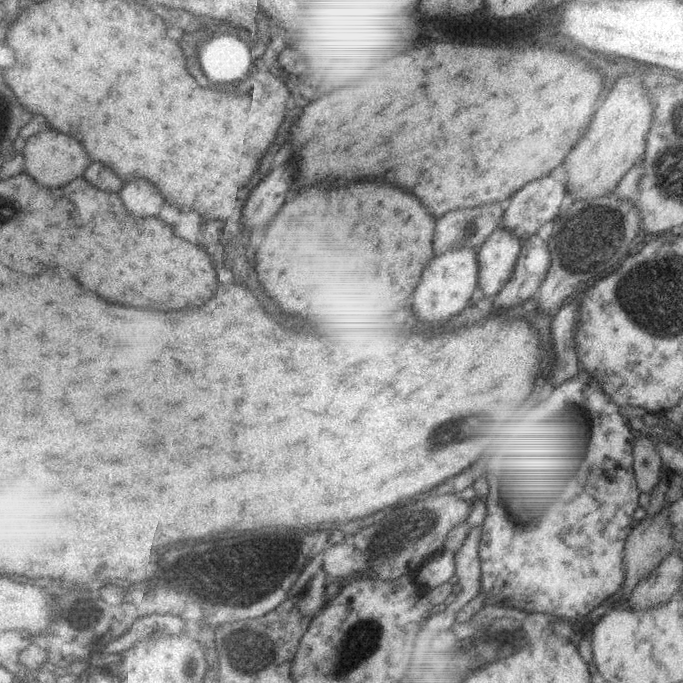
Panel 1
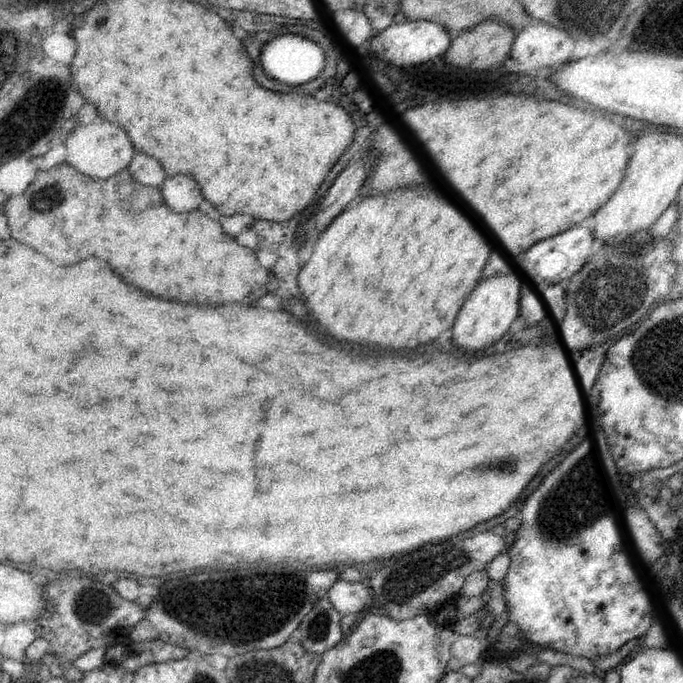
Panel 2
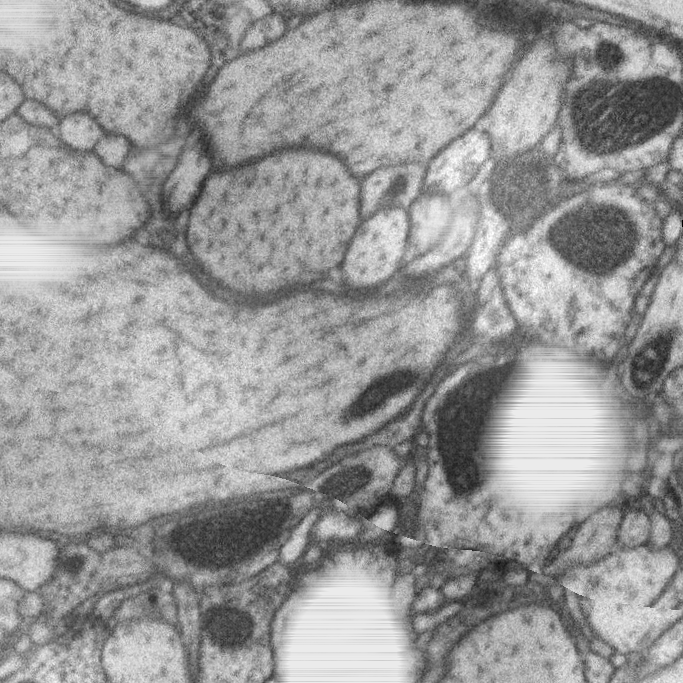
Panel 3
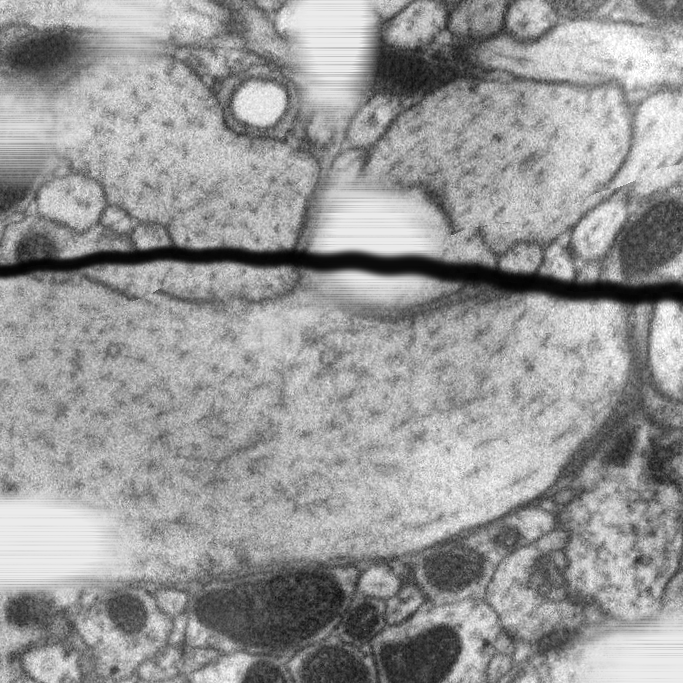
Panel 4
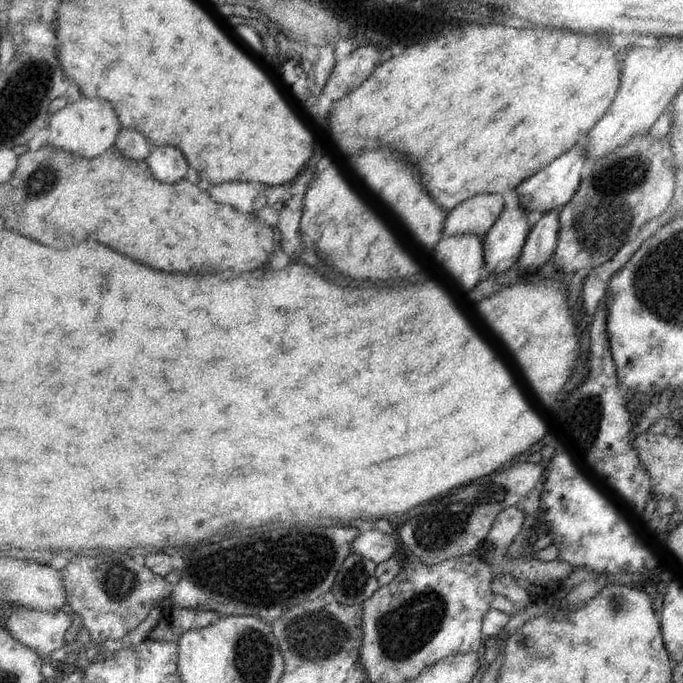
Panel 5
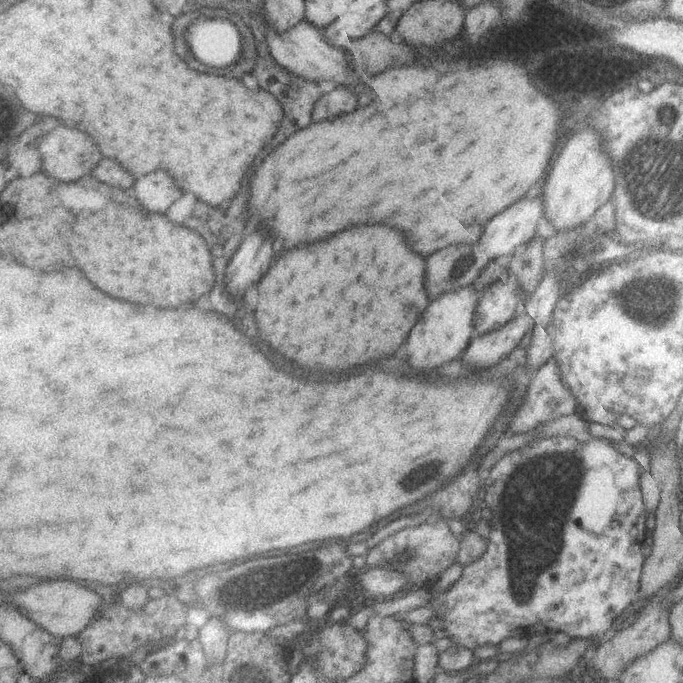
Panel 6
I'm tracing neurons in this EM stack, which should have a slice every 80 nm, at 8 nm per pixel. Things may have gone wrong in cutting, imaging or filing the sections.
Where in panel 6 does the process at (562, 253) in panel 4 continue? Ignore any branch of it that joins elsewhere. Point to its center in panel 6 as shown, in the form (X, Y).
(497, 308)

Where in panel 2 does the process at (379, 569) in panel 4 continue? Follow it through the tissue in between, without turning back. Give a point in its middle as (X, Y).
(354, 597)

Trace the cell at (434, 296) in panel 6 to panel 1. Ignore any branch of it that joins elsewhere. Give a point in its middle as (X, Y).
(472, 228)

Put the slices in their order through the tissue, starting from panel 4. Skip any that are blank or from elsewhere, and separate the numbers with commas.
4, 5, 2, 1, 3, 6

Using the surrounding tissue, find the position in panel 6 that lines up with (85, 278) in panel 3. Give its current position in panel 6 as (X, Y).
(154, 338)

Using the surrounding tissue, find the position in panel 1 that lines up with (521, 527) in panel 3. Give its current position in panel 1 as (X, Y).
(576, 580)

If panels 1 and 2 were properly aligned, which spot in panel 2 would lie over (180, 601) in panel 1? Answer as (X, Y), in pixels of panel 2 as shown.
(193, 631)

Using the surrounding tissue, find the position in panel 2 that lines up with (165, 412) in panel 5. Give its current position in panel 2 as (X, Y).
(151, 436)

